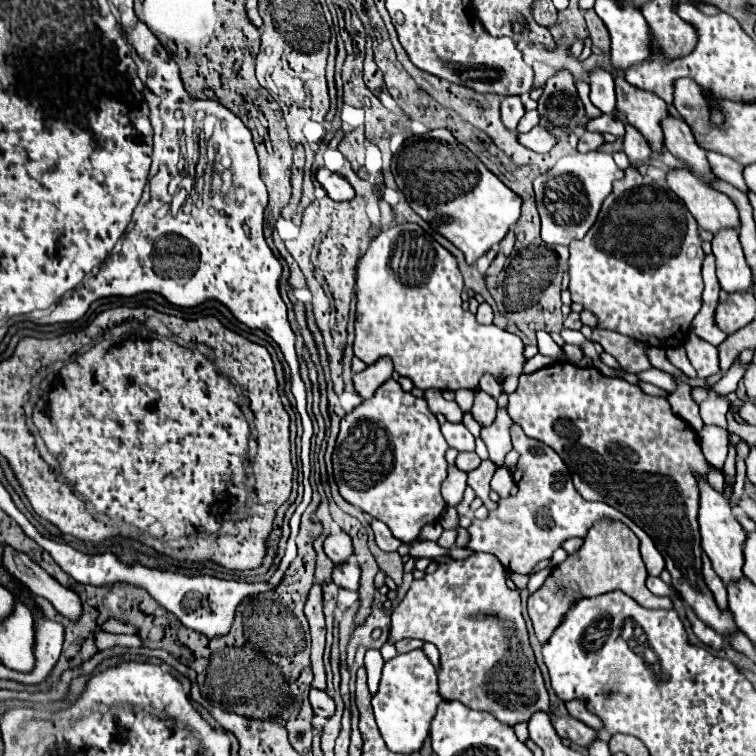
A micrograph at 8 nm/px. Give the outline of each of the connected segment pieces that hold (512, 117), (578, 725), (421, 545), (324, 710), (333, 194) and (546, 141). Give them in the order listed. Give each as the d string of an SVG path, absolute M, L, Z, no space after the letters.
M506 96L506 98L502 98L502 104L500 104L500 116L502 116L502 124L508 128L508 130L512 130L512 132L516 132L516 124L520 122L520 118L524 116L524 106L522 106L522 102L520 102L520 98L518 96Z
M552 718L552 724L560 738L568 738L578 746L590 746L598 738L596 730L576 718Z
M428 540L416 542L410 550L410 556L416 556L417 559L435 558L435 542Z
M312 688L312 690L310 690L310 704L312 704L312 708L314 708L314 714L316 714L316 716L322 716L322 718L330 718L330 716L334 716L334 712L336 712L334 700L332 700L324 690Z
M320 168L316 172L316 180L322 184L322 188L328 192L328 196L336 202L352 200L352 196L354 196L354 188L350 186L350 182L342 176L330 172L328 168Z
M536 126L526 134L518 134L518 142L534 152L548 152L558 140L554 136L550 136L542 126Z

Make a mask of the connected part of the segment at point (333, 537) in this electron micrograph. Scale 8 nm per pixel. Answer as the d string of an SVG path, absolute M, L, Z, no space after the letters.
M346 532L330 534L324 542L324 552L336 566L340 566L354 556L354 546L352 546L352 540Z

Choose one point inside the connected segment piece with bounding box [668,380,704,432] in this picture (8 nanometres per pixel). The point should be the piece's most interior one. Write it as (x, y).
(682, 404)

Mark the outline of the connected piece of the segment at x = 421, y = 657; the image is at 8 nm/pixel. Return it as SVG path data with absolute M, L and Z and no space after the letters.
M418 648L388 660L382 670L378 692L372 696L376 724L386 740L386 746L400 754L418 752L430 734L430 722L434 720L434 712L440 702L442 696L438 694L438 676L424 650Z

